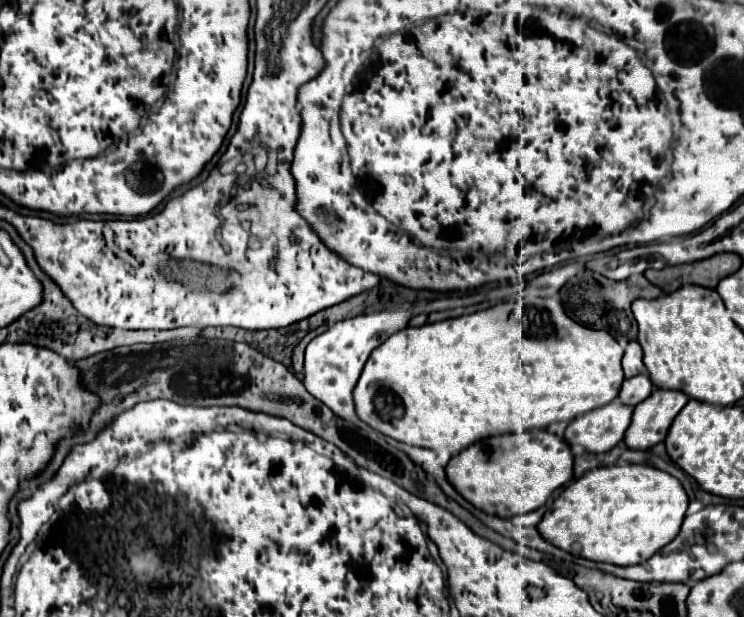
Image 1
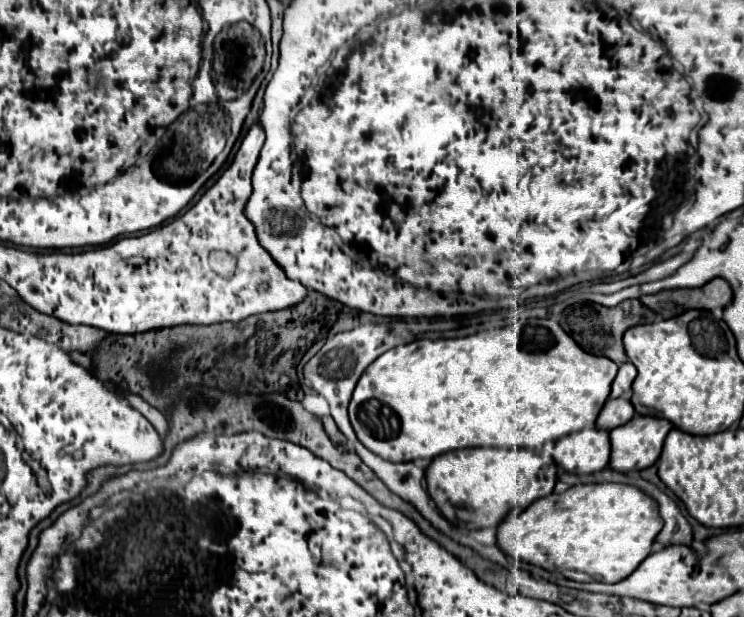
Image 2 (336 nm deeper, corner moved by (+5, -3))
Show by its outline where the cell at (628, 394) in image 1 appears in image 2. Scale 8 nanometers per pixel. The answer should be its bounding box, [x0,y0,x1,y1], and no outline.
[596,398,634,432]

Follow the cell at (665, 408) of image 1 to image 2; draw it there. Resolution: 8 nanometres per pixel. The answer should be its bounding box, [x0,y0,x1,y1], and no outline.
[610,416,672,472]

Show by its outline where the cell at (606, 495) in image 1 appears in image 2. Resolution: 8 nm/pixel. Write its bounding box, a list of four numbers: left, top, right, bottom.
[496,484,662,584]

